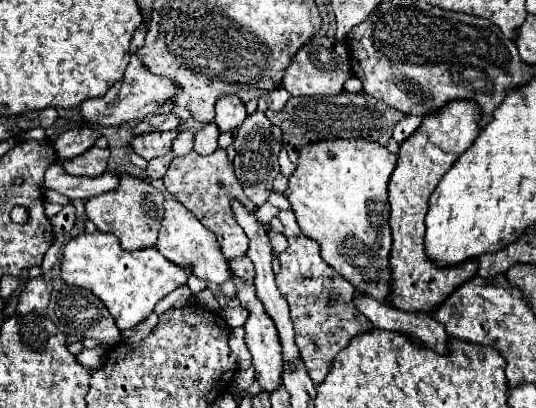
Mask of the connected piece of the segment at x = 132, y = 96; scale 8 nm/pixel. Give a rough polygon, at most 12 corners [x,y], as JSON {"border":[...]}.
{"border":[[148,25],[135,30],[123,80],[81,104],[85,120],[119,126],[169,100],[169,82],[135,56]]}

